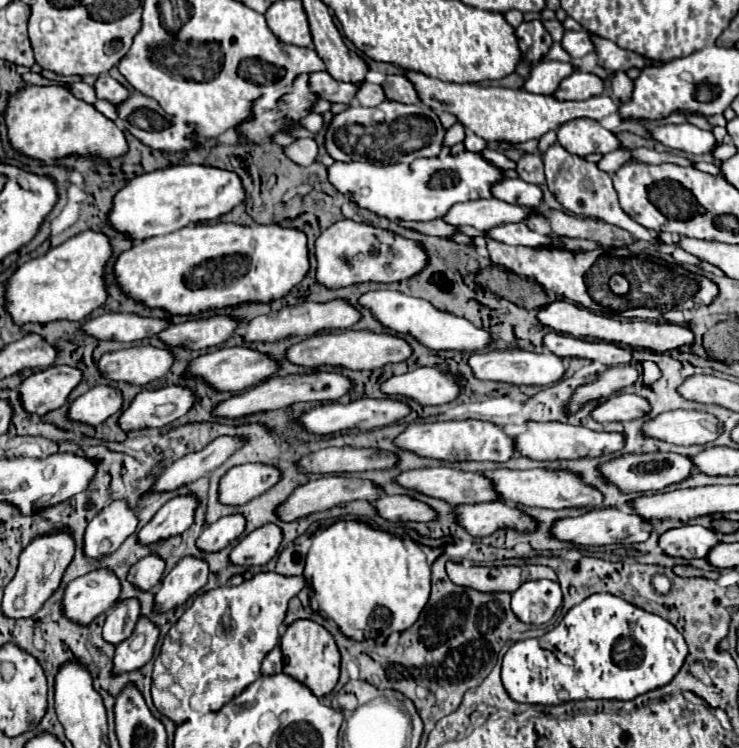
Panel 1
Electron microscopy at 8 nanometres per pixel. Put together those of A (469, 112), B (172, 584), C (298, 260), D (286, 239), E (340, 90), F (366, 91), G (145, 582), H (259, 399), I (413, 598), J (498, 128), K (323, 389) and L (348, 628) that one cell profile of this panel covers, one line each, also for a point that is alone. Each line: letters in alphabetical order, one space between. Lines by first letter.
A J
B
C D
E
F
G
H K
I L

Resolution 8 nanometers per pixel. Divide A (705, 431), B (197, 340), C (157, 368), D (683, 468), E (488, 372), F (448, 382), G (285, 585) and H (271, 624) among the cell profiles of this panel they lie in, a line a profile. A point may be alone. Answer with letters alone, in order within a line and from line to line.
A
B
C
D
E
F
G H

